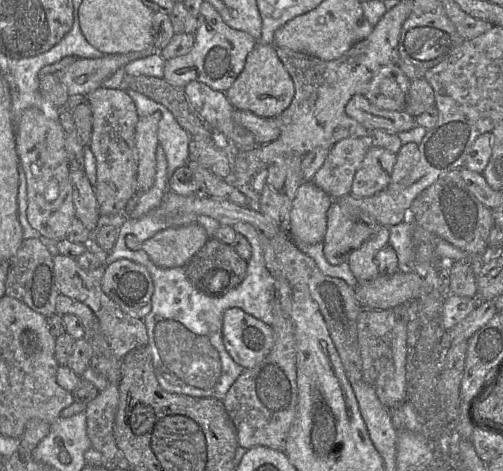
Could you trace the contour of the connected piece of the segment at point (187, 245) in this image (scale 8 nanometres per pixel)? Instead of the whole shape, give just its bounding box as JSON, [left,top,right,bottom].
[142,223,209,268]

